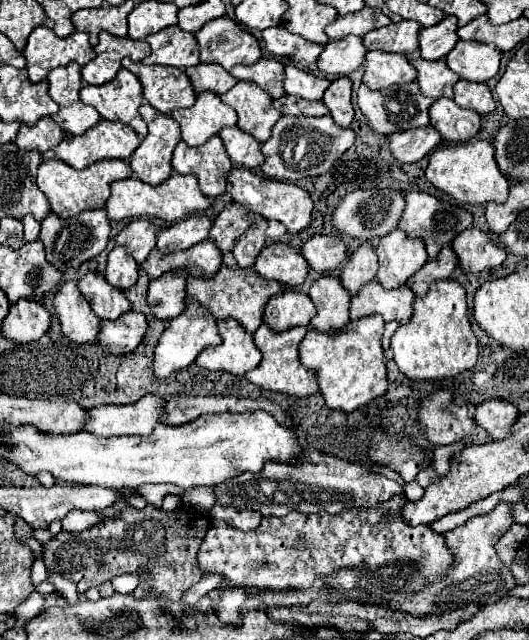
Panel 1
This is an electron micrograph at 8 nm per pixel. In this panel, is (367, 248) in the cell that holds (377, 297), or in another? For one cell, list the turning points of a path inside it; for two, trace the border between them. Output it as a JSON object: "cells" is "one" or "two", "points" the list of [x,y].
{"cells":"two","points":[[352,296],[355,296],[357,295],[357,293],[360,293],[360,290],[365,285],[369,284],[369,281],[372,281],[376,278]]}

